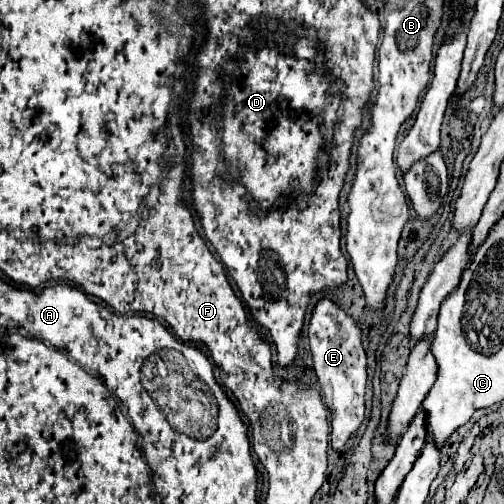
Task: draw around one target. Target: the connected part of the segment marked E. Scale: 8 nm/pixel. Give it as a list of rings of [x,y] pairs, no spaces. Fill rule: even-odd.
[[[320,299],[312,311],[308,341],[312,351],[312,369],[316,373],[322,399],[330,409],[330,447],[340,451],[364,421],[366,353],[362,349],[360,329],[356,321],[346,315],[346,311],[342,311],[330,299]]]

